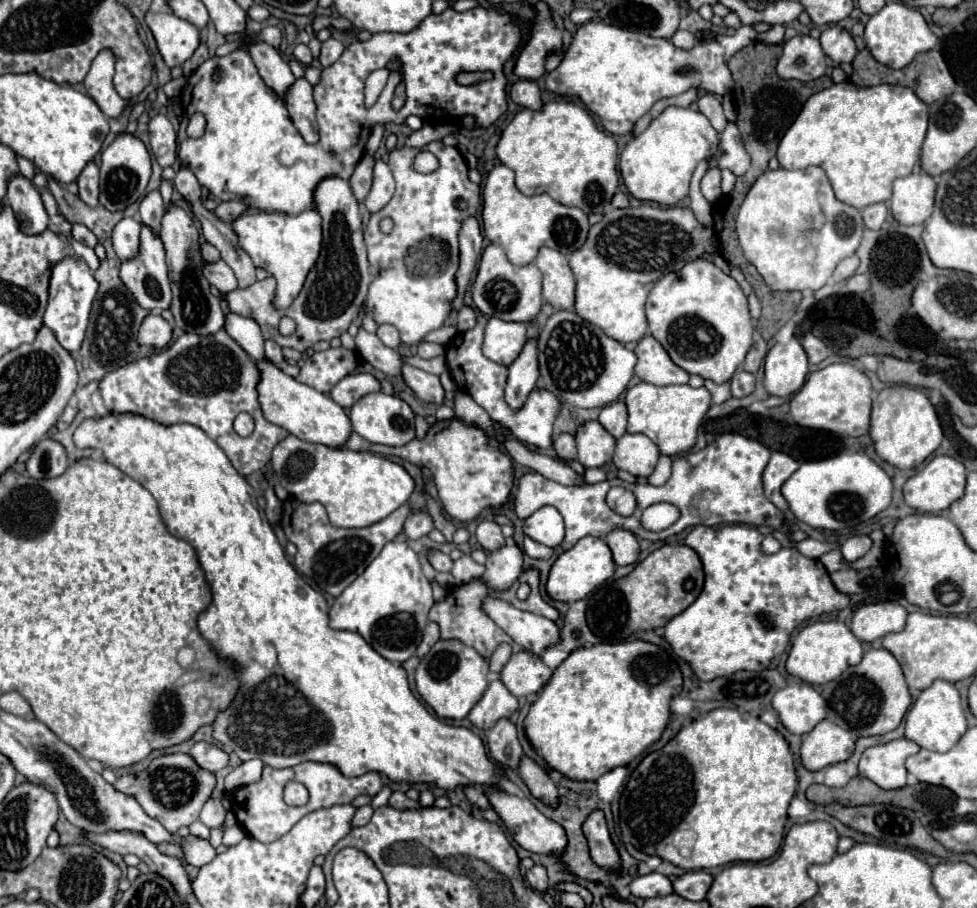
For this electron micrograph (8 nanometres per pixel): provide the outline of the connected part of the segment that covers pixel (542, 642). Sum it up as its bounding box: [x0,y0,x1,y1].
[481,598,559,654]

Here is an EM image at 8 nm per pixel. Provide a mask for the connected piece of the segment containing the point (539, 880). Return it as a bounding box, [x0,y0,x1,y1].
[527,866,547,892]

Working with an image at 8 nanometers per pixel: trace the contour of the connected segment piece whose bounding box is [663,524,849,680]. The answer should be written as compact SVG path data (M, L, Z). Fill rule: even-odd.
M727 524L721 528L695 526L685 538L685 544L693 548L703 562L705 586L687 610L667 622L663 638L669 642L671 650L691 666L699 680L715 680L739 670L761 672L773 658L785 652L789 636L797 626L802 626L805 620L815 620L821 614L849 606L849 596L837 592L819 560L805 558L793 548L781 548L775 554L765 554L761 550L763 538L757 528L745 524Z

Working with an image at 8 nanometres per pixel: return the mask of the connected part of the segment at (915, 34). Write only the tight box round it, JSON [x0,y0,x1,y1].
[863,4,937,70]

